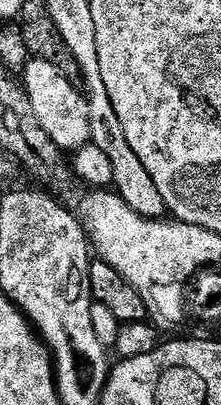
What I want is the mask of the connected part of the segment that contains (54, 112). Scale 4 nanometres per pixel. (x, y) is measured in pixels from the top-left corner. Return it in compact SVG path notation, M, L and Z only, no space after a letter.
M35 57L22 68L21 82L27 89L27 96L33 105L33 113L37 113L37 121L41 121L41 129L49 133L49 137L64 152L74 153L81 147L91 143L89 129L89 109L84 92L71 84L72 80L49 61Z

